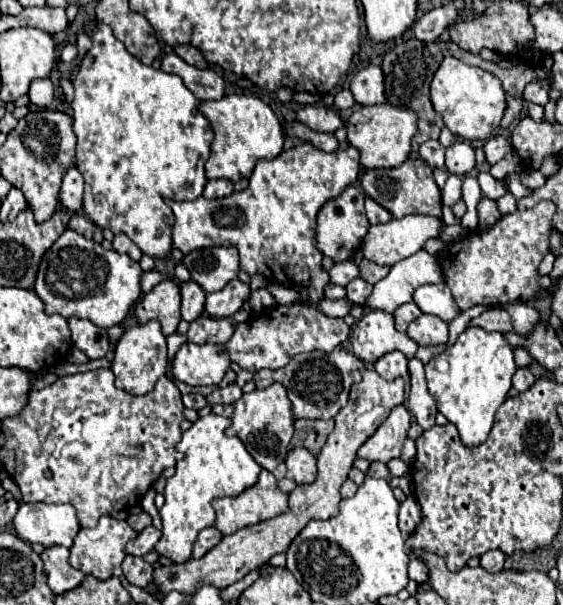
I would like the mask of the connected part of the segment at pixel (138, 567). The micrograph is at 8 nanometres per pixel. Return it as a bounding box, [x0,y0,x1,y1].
[122,555,152,587]

